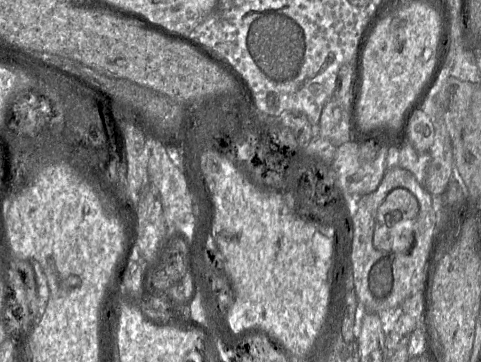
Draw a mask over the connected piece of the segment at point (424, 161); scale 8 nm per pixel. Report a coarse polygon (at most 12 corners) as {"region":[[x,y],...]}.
{"region":[[406,139],[388,147],[386,170],[409,171],[425,187],[429,152],[417,152]]}

